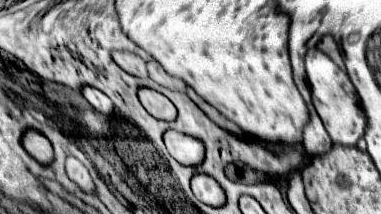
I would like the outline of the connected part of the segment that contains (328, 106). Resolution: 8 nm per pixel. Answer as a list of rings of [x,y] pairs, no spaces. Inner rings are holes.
[[[309,49],[305,55],[305,69],[307,69],[307,83],[311,89],[311,103],[321,117],[329,137],[337,145],[357,145],[359,137],[365,131],[365,117],[359,109],[359,99],[353,91],[353,85],[345,71],[341,71],[331,57],[327,57],[321,49]]]

